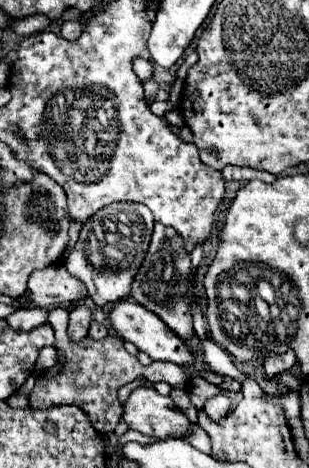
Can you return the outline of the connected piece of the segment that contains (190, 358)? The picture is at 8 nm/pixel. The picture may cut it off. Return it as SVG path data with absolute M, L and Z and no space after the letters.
M119 301L119 303L115 303L109 317L111 317L111 323L113 323L117 335L123 341L131 341L139 351L147 353L153 361L171 361L171 363L175 363L179 367L193 365L195 353L191 351L191 347L181 337L177 337L157 315L153 315L149 309L141 307L139 303Z

